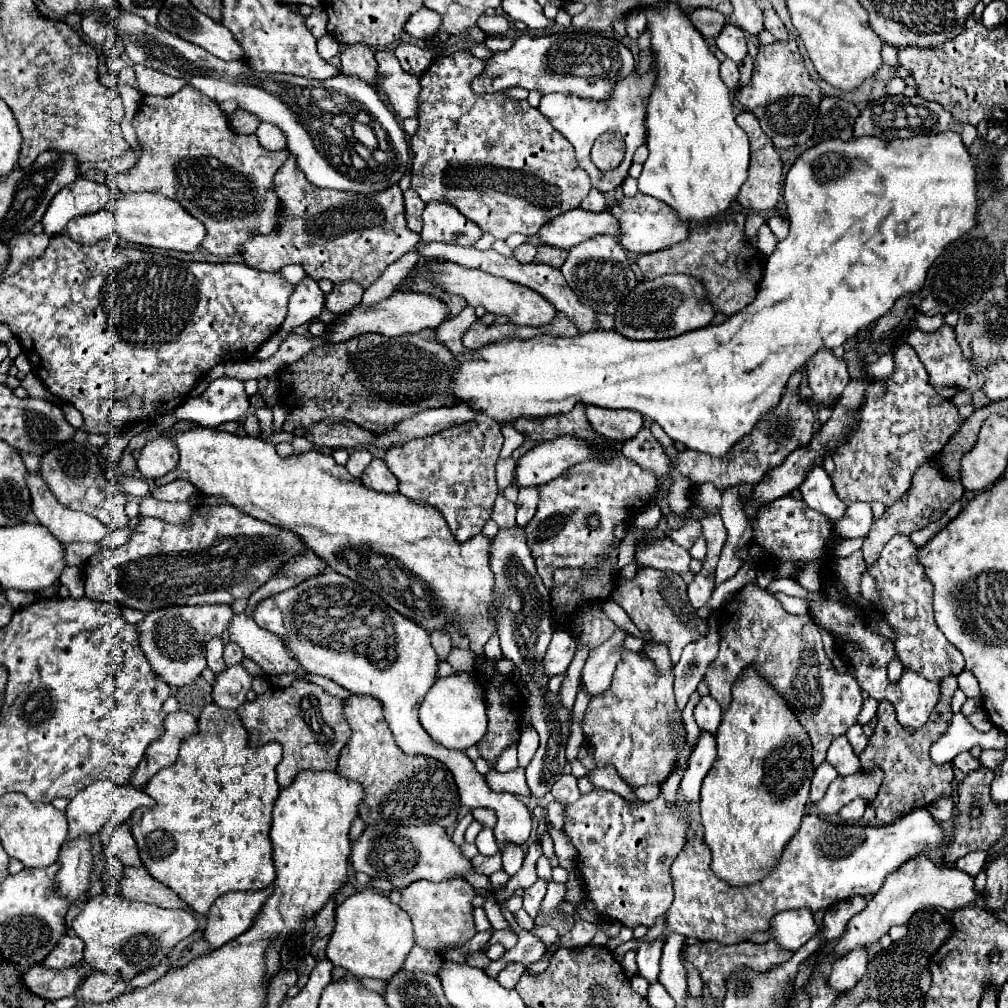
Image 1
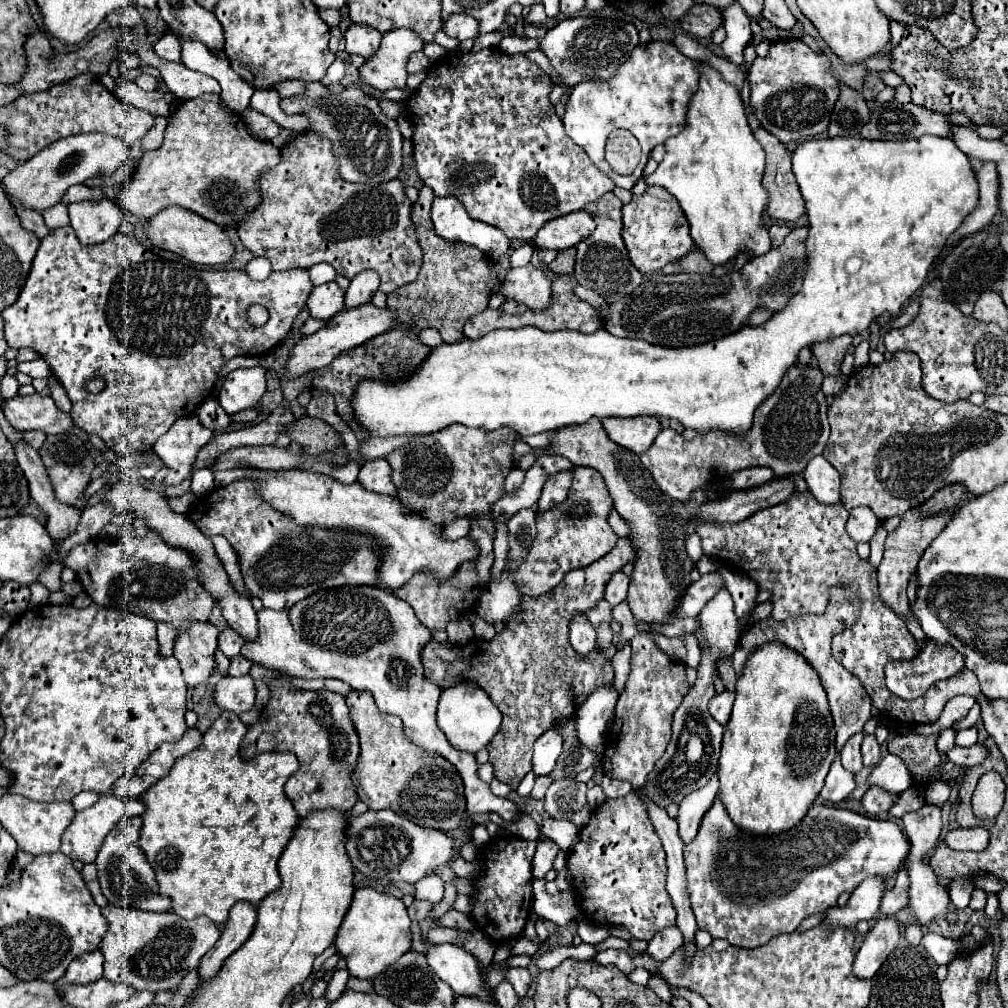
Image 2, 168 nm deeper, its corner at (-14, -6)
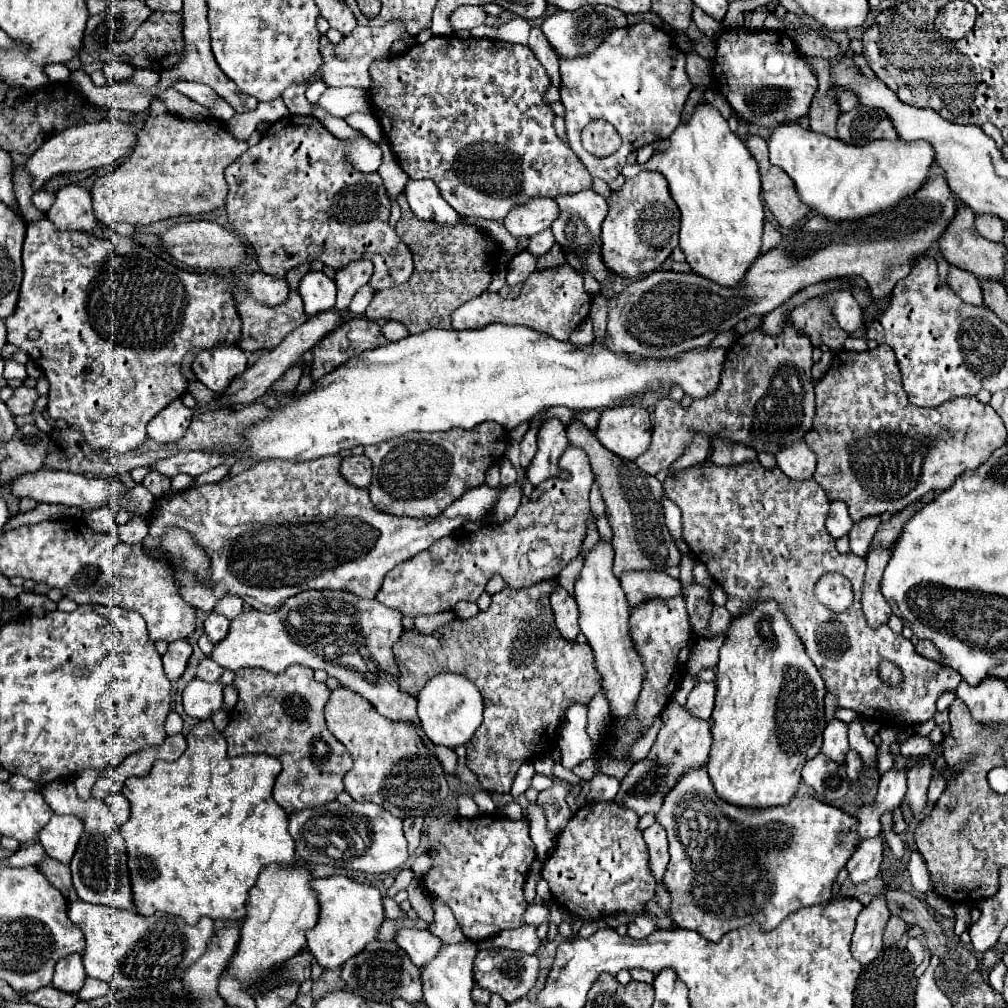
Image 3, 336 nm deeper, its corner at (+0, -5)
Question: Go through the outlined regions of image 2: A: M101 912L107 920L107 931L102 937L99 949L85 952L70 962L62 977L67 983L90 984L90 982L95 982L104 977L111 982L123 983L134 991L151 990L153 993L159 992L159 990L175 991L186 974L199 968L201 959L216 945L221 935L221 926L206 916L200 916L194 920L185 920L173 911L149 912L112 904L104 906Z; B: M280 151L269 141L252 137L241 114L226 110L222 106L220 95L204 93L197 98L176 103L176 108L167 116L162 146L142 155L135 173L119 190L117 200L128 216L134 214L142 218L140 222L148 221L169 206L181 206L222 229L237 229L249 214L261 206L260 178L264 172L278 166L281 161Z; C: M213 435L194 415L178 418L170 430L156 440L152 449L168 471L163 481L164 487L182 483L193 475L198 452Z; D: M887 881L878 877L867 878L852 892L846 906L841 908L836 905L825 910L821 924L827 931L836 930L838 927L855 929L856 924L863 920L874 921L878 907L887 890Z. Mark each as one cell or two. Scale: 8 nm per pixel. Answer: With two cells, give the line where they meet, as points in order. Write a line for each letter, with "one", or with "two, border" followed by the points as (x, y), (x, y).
A: two, border (99, 948), (103, 959), (103, 976)
B: one
C: one
D: one

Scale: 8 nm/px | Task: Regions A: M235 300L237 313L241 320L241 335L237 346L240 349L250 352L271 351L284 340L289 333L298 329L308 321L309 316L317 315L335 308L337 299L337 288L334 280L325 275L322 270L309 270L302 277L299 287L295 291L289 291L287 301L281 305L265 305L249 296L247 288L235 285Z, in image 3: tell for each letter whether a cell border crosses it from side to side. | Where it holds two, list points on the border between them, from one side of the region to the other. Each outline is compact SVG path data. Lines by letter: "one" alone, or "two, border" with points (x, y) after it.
A: two, border (297, 289), (303, 309), (308, 316)

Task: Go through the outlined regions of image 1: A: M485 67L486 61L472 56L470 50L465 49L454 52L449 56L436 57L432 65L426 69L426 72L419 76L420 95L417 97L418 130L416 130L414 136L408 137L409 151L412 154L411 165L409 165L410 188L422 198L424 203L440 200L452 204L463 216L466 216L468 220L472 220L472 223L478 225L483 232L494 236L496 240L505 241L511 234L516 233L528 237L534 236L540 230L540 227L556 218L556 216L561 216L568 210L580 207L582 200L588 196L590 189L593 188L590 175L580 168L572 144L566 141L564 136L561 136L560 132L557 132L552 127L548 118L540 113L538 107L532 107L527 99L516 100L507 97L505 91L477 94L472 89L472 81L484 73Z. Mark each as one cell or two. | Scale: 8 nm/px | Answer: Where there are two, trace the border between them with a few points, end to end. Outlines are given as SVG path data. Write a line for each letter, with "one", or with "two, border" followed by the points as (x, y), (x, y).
A: one

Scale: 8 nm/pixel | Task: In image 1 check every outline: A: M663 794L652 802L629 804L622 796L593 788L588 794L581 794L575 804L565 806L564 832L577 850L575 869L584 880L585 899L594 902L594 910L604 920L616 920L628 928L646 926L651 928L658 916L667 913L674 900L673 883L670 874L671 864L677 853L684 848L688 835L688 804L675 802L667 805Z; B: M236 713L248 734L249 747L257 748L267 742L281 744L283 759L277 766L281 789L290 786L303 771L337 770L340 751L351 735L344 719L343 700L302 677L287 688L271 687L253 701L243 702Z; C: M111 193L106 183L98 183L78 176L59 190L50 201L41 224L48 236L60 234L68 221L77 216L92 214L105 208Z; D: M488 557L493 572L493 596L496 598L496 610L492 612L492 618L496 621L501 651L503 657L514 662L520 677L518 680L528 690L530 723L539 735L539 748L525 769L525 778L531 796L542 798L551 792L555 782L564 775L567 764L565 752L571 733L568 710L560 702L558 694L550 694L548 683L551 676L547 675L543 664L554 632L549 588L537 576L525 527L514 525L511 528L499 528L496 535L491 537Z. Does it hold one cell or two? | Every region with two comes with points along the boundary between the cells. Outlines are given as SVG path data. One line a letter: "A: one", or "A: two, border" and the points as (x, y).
A: one
B: one
C: one
D: one

